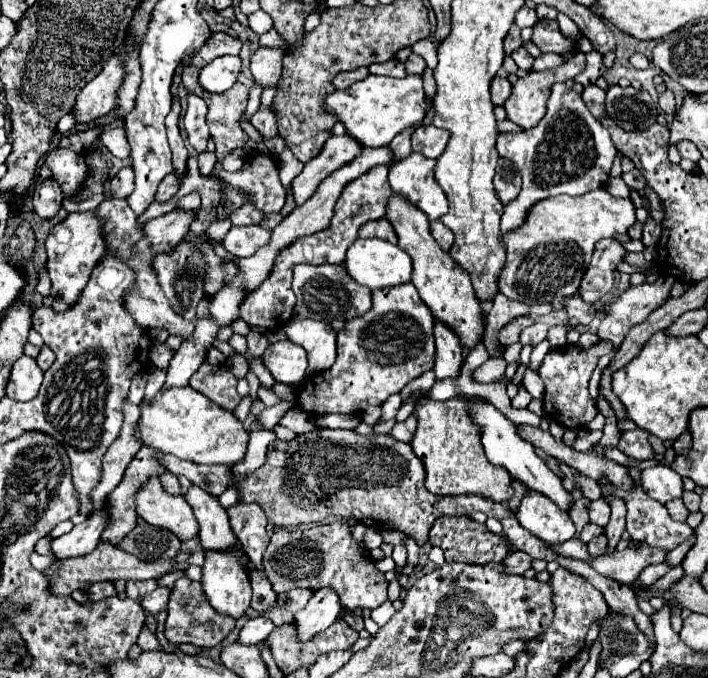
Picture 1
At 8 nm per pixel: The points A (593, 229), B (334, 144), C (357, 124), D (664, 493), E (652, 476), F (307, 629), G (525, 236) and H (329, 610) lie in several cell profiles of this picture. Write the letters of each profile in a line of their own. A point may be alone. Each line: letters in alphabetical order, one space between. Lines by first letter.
A G
B
C
D E
F H

